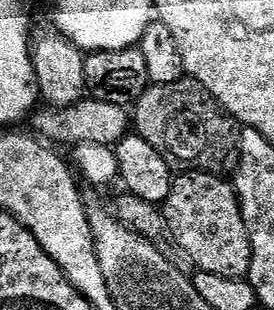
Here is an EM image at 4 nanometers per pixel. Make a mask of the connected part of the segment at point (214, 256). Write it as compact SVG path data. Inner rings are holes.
M180 172L172 181L170 194L162 205L162 211L168 229L176 239L176 245L189 261L193 260L201 272L218 274L222 278L242 280L247 277L252 265L252 247L246 230L246 222L242 218L240 199L236 196L235 187L227 184L224 176L214 176L211 172Z

